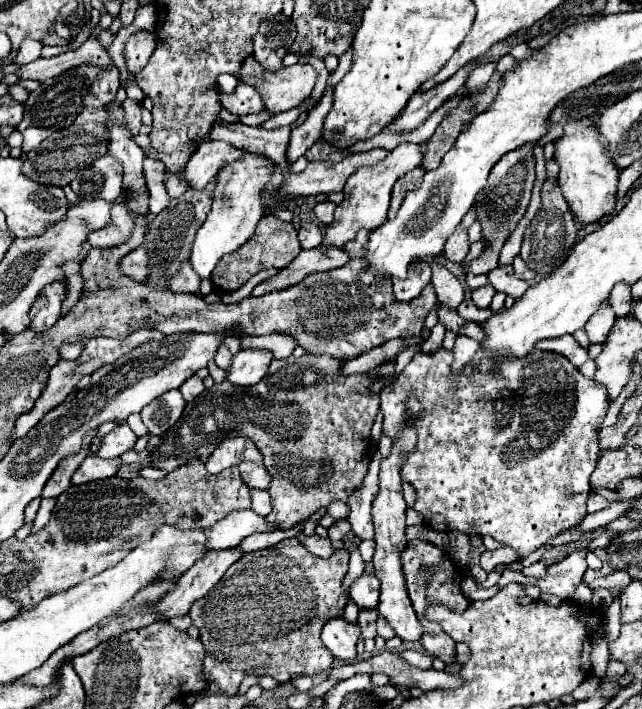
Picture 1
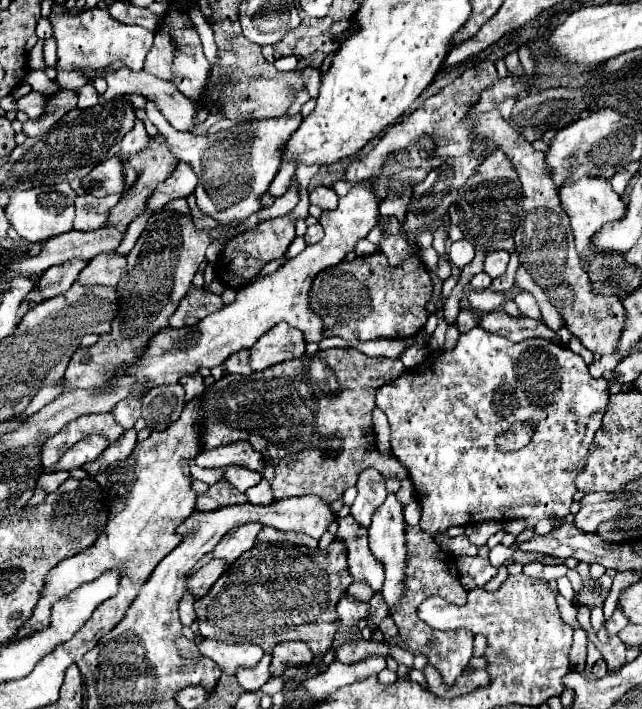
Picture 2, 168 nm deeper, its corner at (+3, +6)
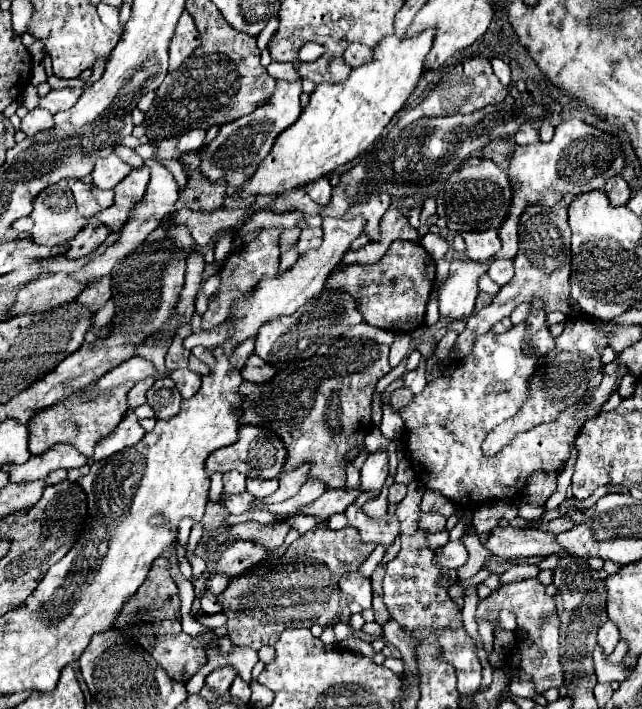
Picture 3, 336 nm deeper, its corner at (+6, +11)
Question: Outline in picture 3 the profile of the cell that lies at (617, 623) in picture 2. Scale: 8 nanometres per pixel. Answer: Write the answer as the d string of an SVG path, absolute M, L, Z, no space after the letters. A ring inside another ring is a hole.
M608 620L608 622L604 622L600 626L600 630L598 630L598 644L604 648L606 654L610 654L616 648L618 638L620 638L620 632L618 632L616 624L612 624L612 620Z

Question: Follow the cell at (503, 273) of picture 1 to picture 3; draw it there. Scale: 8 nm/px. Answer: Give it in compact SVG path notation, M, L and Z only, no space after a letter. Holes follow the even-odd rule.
M494 228L486 230L486 232L464 232L462 238L466 242L468 256L476 262L492 260L496 256L496 252L500 250L500 238Z

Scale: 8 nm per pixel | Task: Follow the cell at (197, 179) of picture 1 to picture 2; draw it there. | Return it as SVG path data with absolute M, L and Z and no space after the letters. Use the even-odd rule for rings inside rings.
M179 163L177 169L171 173L171 177L155 187L145 205L145 211L151 211L151 215L159 213L165 207L165 203L191 195L195 191L195 185L197 185L195 173L191 173L187 163Z

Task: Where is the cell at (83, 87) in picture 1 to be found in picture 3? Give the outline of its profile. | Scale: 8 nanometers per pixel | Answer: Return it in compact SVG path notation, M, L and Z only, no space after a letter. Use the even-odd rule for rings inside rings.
M34 108L30 110L24 118L22 118L22 126L20 130L26 134L26 136L32 136L40 130L46 130L46 128L52 128L54 124L54 118L48 110L42 110L42 108Z

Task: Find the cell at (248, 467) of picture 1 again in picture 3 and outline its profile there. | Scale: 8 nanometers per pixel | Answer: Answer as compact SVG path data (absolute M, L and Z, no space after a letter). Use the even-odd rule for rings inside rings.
M226 472L224 474L224 492L238 494L246 490L246 476L240 476L240 472Z

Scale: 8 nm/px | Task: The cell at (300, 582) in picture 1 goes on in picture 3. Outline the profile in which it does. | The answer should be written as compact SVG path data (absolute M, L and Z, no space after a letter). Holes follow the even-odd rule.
M344 526L342 530L330 530L330 528L314 528L306 532L302 538L292 542L288 550L282 554L282 558L274 558L268 554L266 560L260 564L252 566L248 572L230 578L228 588L232 586L232 598L220 596L222 602L222 614L226 614L228 622L228 632L226 636L230 638L232 644L246 644L252 648L260 648L264 644L274 644L278 636L288 630L288 628L310 628L312 624L320 626L330 626L340 612L338 604L338 580L342 578L344 572L357 571L360 564L368 558L368 554L374 550L374 544L364 544L360 540L360 534L356 534L356 528Z

